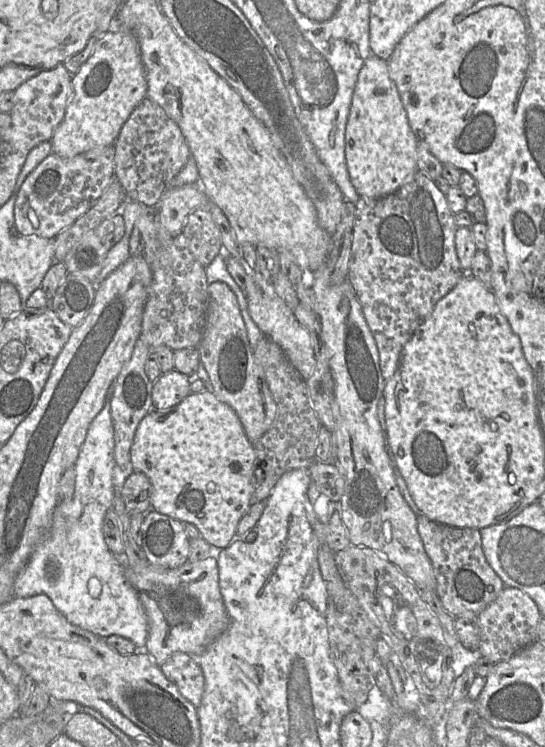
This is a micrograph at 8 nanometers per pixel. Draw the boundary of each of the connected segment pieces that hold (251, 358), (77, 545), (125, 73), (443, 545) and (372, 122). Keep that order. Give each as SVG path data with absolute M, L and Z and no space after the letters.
M216 281L208 286L209 302L202 340L198 346L200 362L211 382L217 399L237 414L244 432L255 443L273 424L277 406L268 388L263 369L250 347L246 326L237 298L229 286Z
M115 381L107 389L104 405L90 423L79 450L74 464L73 498L56 506L47 536L17 575L13 594L18 598L45 594L71 624L101 638L110 635L127 638L139 651L145 649L148 638L147 616L136 590L124 575L121 561L108 549L102 530L105 514L113 508L115 495L113 469L116 462L111 417L114 390Z
M110 29L97 37L92 54L72 76L71 88L72 96L66 106L63 120L50 140L52 152L64 158L113 144L131 112L147 97L146 73L136 37L123 29Z
M423 514L417 516L417 529L423 542L424 549L433 566L437 582L436 594L440 598L444 609L449 614L454 617L462 614L478 615L498 597L505 585L501 578L491 568L484 556L479 529L443 525L431 521Z
M371 54L359 72L345 128L346 166L357 193L378 198L396 192L418 170L418 145L387 61Z

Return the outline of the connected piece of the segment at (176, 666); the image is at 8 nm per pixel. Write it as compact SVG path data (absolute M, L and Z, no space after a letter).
M175 653L160 664L159 667L165 677L178 688L180 694L196 708L199 707L205 689L205 678L194 656L186 653Z

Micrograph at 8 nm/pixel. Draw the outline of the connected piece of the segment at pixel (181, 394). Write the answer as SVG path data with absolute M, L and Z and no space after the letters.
M175 369L162 373L152 384L152 410L165 410L174 407L190 394L189 376Z

